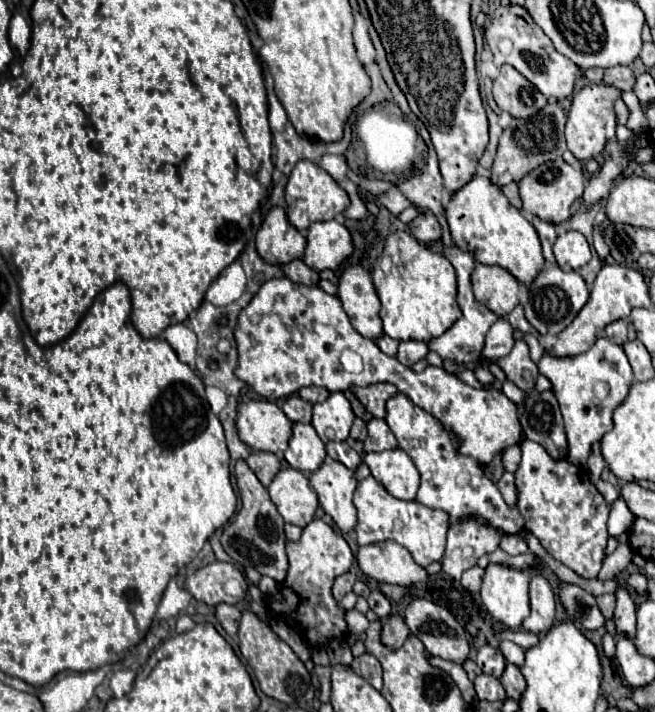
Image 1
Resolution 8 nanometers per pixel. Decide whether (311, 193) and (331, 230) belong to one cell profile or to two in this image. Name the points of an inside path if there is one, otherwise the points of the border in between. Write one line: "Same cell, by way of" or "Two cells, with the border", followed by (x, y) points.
Two cells, with the border (305, 233), (311, 223), (332, 221), (333, 219), (338, 219)

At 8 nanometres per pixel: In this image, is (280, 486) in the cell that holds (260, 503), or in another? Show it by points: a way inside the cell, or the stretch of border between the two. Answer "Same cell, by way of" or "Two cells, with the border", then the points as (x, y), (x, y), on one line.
Two cells, with the border (267, 488), (271, 501), (273, 501), (275, 507), (277, 507), (277, 511), (281, 514), (281, 517), (284, 519), (284, 524)

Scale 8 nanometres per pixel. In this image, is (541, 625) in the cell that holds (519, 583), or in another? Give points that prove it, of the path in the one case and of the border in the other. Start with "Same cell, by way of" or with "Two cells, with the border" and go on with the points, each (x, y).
Two cells, with the border (522, 628), (523, 621), (529, 616), (530, 613), (529, 581), (531, 580), (532, 575)

